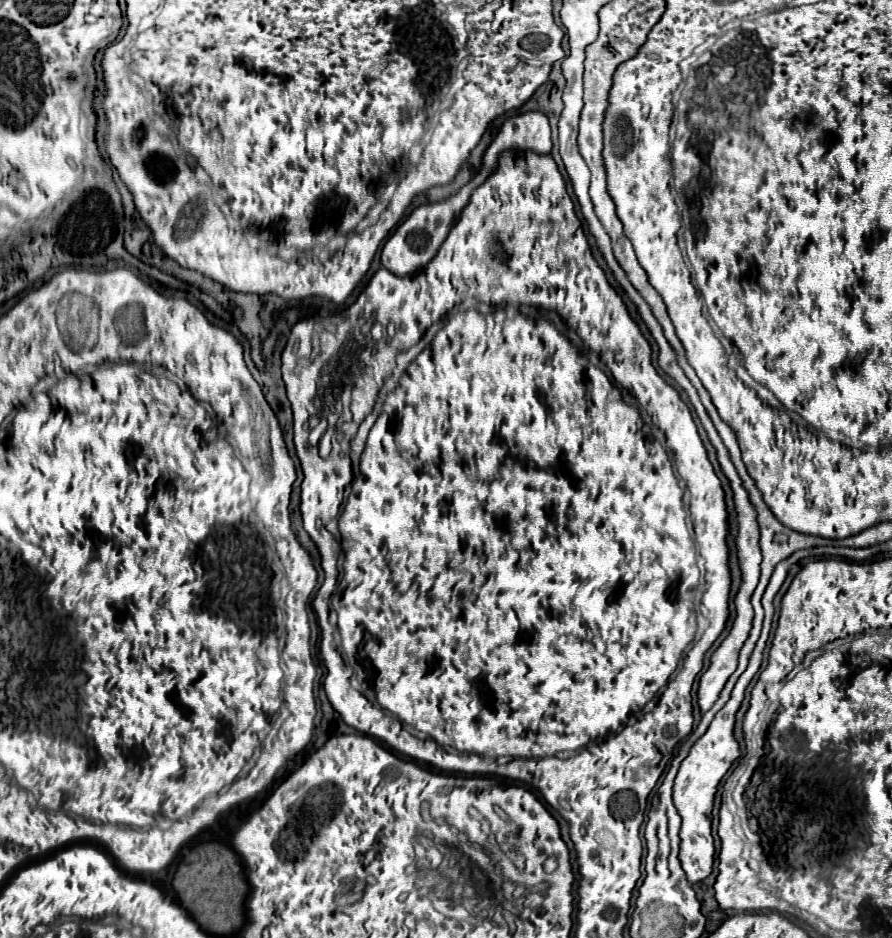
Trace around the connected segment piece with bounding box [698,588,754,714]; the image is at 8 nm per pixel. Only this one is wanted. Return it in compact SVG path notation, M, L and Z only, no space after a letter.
M746 588L738 590L736 600L734 600L736 602L736 620L732 624L732 630L720 642L720 646L714 650L712 664L700 678L698 706L700 706L702 714L714 704L714 700L718 700L720 690L724 688L726 680L738 666L738 652L750 632L750 624L752 624L752 616L754 616L750 596L752 596L752 592L746 592Z

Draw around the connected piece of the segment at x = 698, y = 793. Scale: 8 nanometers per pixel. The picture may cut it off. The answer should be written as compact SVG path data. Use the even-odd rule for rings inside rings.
M818 546L818 548L810 548L810 550L802 550L802 552L796 552L794 556L790 556L788 560L784 560L784 564L778 564L774 568L774 576L770 578L770 584L764 592L764 598L762 598L762 606L766 610L766 616L764 616L764 626L762 626L762 634L758 638L758 644L750 656L750 664L746 668L746 672L738 678L732 694L730 694L730 700L724 704L724 708L718 712L718 716L714 716L710 728L706 730L706 736L702 736L702 740L698 740L694 744L694 748L690 750L690 754L684 758L678 774L676 774L676 780L674 780L674 790L672 790L672 802L676 806L676 812L680 814L682 818L682 826L680 826L680 862L682 862L682 870L686 872L688 880L692 884L704 880L706 876L710 876L712 872L712 864L714 864L714 838L712 838L712 828L710 828L710 822L712 822L712 800L714 800L714 794L716 794L716 786L718 782L722 780L722 776L728 772L728 768L732 766L732 762L740 756L740 750L738 750L738 742L734 740L732 736L732 730L734 730L734 714L736 710L740 708L742 700L744 700L744 690L748 686L748 682L752 680L752 676L758 672L760 664L762 664L762 650L766 646L766 640L768 640L768 634L770 634L770 624L772 624L772 618L774 618L774 596L778 594L780 586L782 586L782 574L788 572L788 568L806 558L806 556L830 556L830 558L846 558L846 560L856 560L856 562L864 562L868 558L872 558L874 554L874 546L868 546L868 548L838 548L838 546Z

